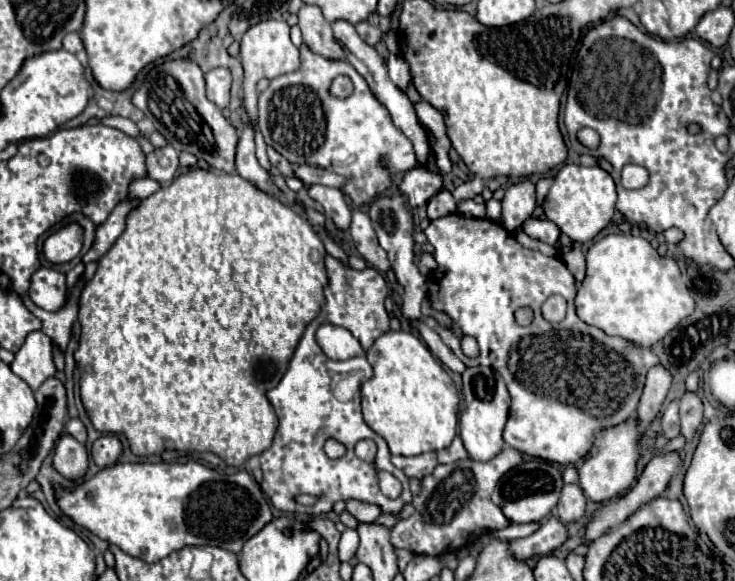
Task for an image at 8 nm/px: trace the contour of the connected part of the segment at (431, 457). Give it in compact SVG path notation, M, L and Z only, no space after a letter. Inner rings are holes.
M434 451L416 455L416 457L392 457L392 463L398 469L402 469L408 477L418 477L418 479L426 477L428 473L432 473L434 467L438 465Z

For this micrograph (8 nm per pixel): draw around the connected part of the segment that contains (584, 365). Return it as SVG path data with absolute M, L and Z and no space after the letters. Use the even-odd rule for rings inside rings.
M452 213L430 221L424 233L434 245L434 259L438 263L436 271L428 277L428 299L432 303L432 309L452 317L454 327L440 327L440 323L432 317L424 321L442 337L442 341L467 367L484 363L485 366L494 367L504 377L512 397L510 417L504 427L506 445L532 457L560 465L572 465L592 449L592 437L596 431L614 427L634 415L644 387L644 377L652 365L658 365L658 357L650 349L640 347L628 339L608 337L602 329L586 325L576 315L576 281L562 259L546 257L540 251L522 247L508 229L490 219L468 219ZM554 293L568 299L568 315L560 323L548 323L540 315L540 305ZM526 305L532 307L534 321L530 327L520 327L514 321L514 311ZM464 335L476 339L480 347L478 357L468 358L462 353L460 341Z

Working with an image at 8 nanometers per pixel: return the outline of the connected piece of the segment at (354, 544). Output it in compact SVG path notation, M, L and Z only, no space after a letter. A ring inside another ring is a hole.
M346 529L346 531L342 533L340 545L338 545L338 557L340 557L340 561L348 561L348 559L356 553L358 545L360 545L358 533L356 533L354 529Z

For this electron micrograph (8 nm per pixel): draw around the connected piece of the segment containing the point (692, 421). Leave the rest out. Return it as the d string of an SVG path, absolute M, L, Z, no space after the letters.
M686 391L680 399L680 419L682 419L682 435L690 441L702 423L702 401L696 393Z

